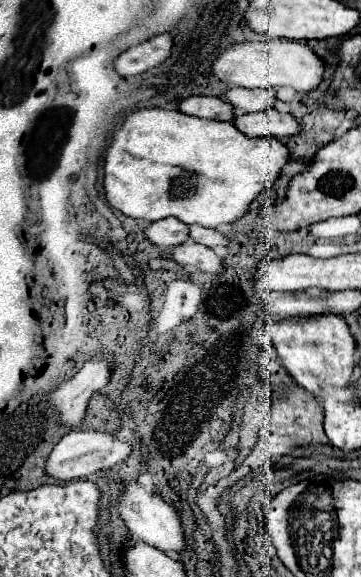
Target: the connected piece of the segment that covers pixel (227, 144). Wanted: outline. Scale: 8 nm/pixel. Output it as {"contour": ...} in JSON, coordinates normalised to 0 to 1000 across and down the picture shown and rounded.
{"contour":[[[402,187],[357,198],[335,222],[319,225],[291,274],[285,322],[302,354],[335,364],[346,374],[391,378],[407,385],[485,374],[512,388],[601,395],[679,374],[690,354],[773,312],[795,281],[801,256],[767,239],[690,239],[640,211],[596,211],[535,205],[507,194]]]}

